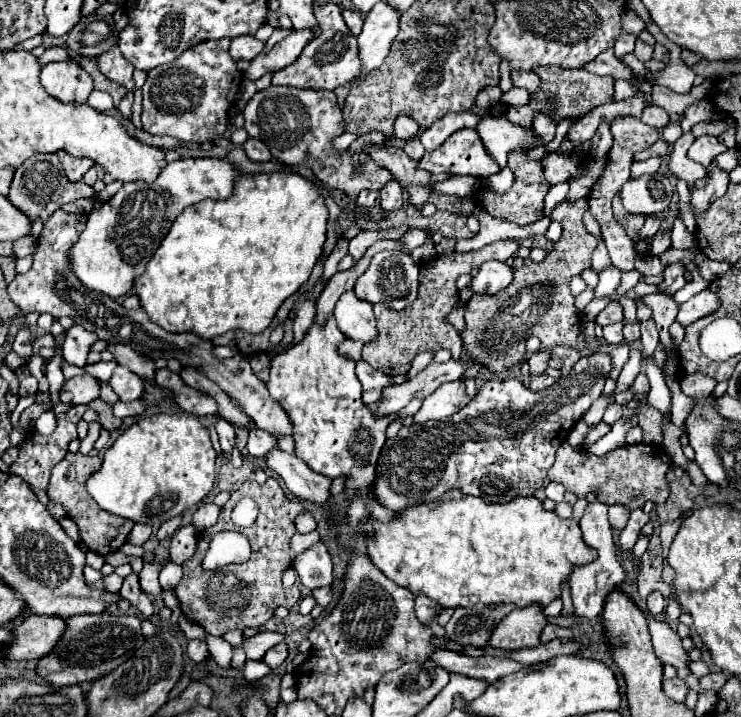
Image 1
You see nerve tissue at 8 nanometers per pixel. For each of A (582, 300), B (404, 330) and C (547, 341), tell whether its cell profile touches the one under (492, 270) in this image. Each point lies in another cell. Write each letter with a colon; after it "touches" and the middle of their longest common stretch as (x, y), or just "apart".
A: apart
B: touches (499, 260)
C: touches (498, 291)

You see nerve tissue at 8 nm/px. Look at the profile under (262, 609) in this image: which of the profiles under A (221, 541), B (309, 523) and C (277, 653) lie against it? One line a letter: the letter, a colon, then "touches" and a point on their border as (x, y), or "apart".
A: touches (231, 562)
B: touches (295, 519)
C: apart

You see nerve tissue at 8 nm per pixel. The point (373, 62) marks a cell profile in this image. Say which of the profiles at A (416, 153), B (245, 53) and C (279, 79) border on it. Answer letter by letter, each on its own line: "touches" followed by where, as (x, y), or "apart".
A: apart
B: apart
C: touches (359, 59)

